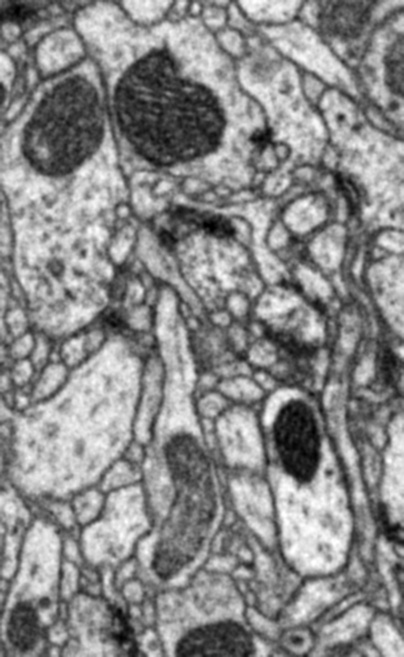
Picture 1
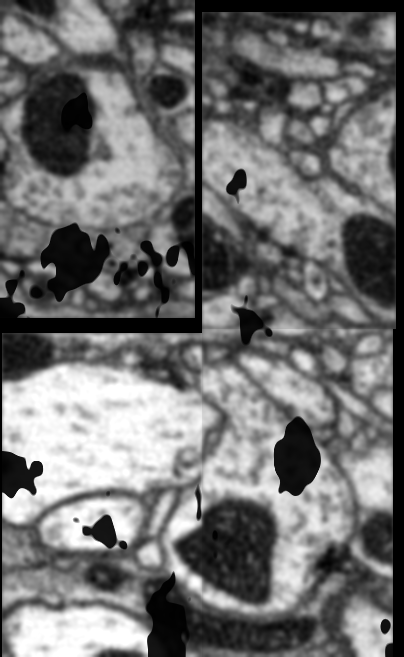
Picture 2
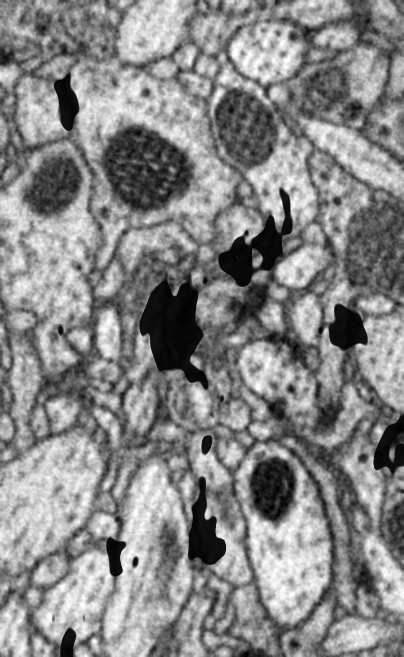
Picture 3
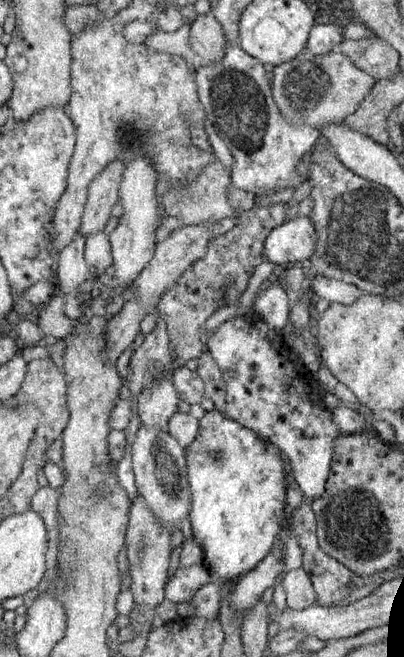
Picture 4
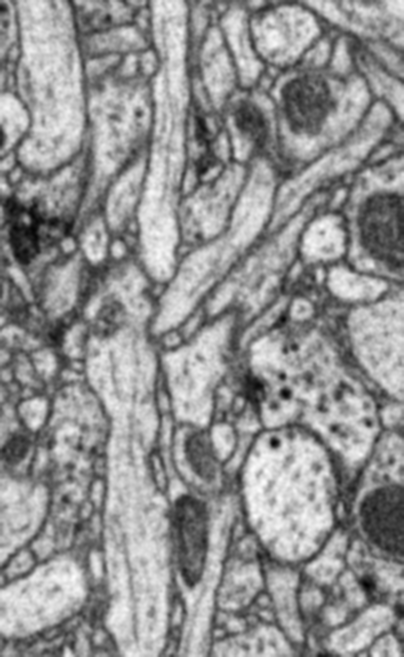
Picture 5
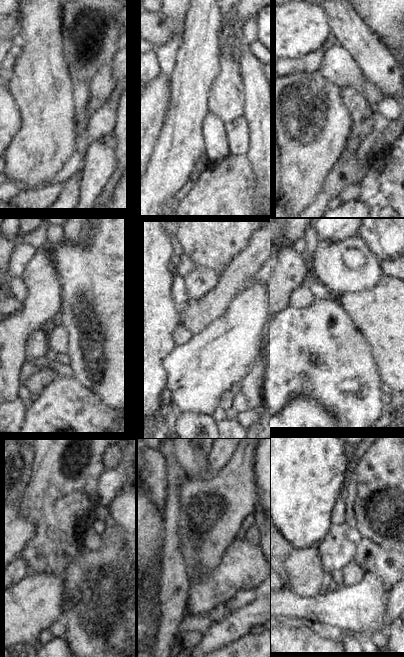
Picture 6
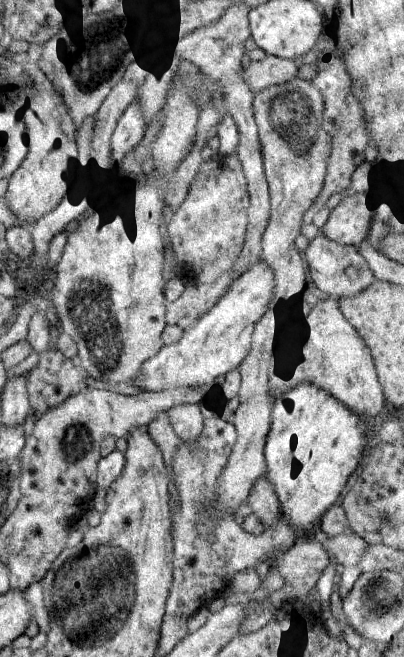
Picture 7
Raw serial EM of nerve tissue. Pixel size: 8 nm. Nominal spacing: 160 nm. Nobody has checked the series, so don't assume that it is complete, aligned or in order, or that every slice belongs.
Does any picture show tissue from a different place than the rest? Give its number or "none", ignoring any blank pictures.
2

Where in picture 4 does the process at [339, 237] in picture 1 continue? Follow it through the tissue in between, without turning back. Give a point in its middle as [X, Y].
[271, 305]

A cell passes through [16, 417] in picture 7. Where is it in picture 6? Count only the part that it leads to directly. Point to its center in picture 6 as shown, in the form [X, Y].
[8, 337]

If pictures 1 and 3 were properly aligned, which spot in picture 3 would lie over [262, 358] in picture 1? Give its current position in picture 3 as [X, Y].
[243, 417]

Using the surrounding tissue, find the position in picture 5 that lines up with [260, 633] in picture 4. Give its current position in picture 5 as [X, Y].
[317, 639]

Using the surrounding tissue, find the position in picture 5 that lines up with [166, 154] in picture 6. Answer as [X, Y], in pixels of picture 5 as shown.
[160, 159]

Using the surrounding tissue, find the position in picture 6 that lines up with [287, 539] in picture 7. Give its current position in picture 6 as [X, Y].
[288, 534]

